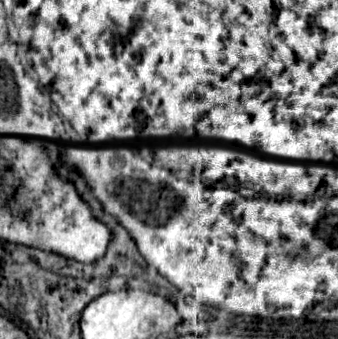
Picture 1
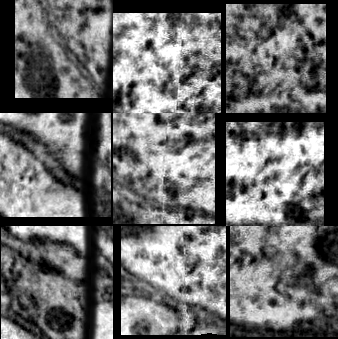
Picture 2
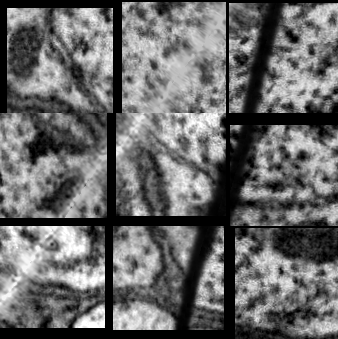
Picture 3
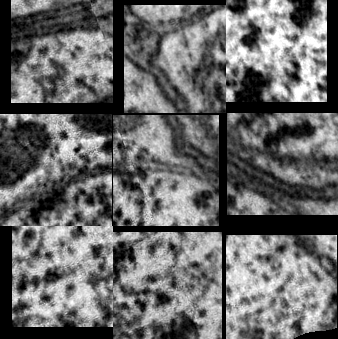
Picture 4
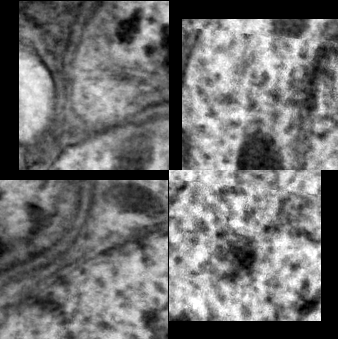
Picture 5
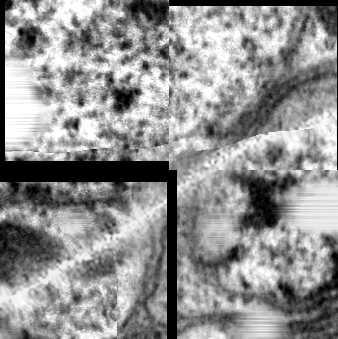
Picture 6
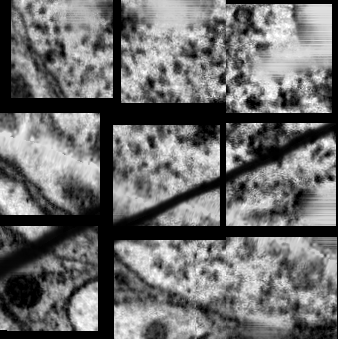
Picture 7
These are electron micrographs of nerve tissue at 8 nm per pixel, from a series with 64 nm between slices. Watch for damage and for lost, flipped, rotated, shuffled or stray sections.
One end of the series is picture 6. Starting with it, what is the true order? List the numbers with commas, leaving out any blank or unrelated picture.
6, 4, 3, 5, 1, 2, 7

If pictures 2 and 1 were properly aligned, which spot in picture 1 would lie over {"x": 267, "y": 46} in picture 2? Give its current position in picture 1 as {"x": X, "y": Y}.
{"x": 287, "y": 59}

